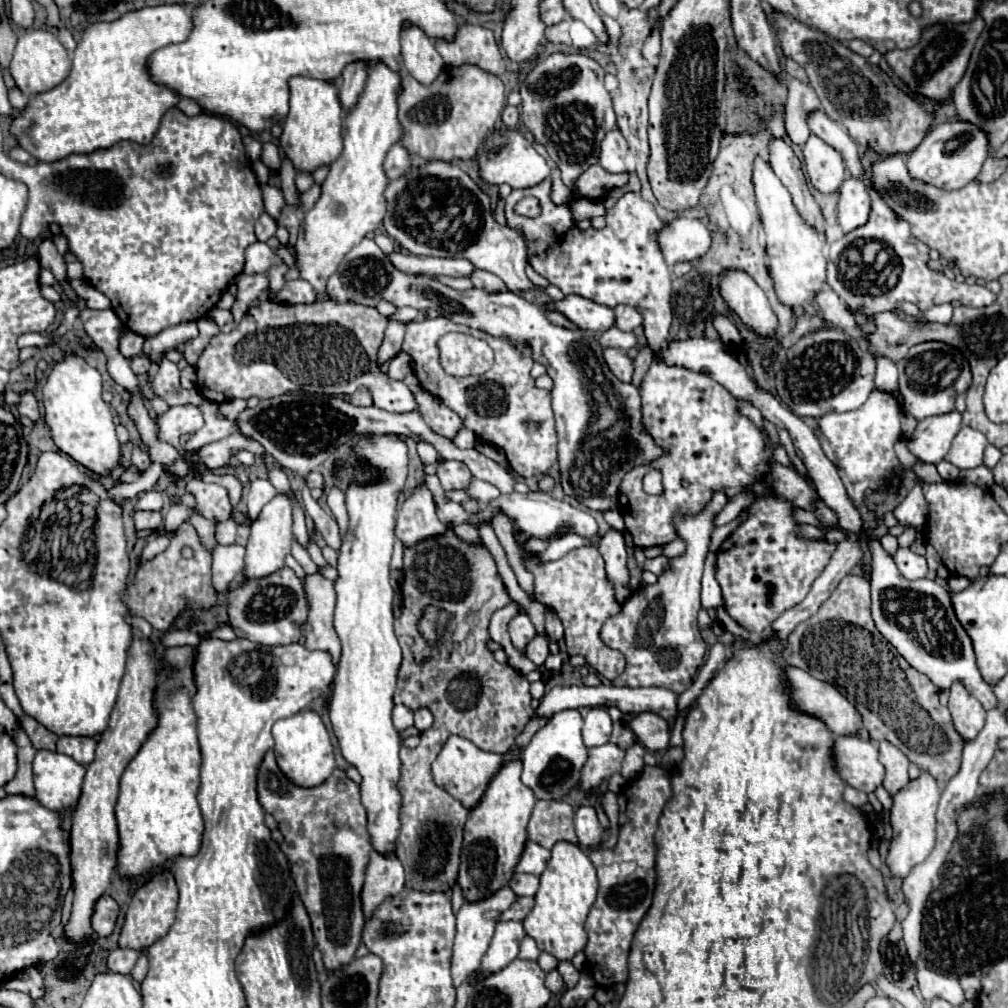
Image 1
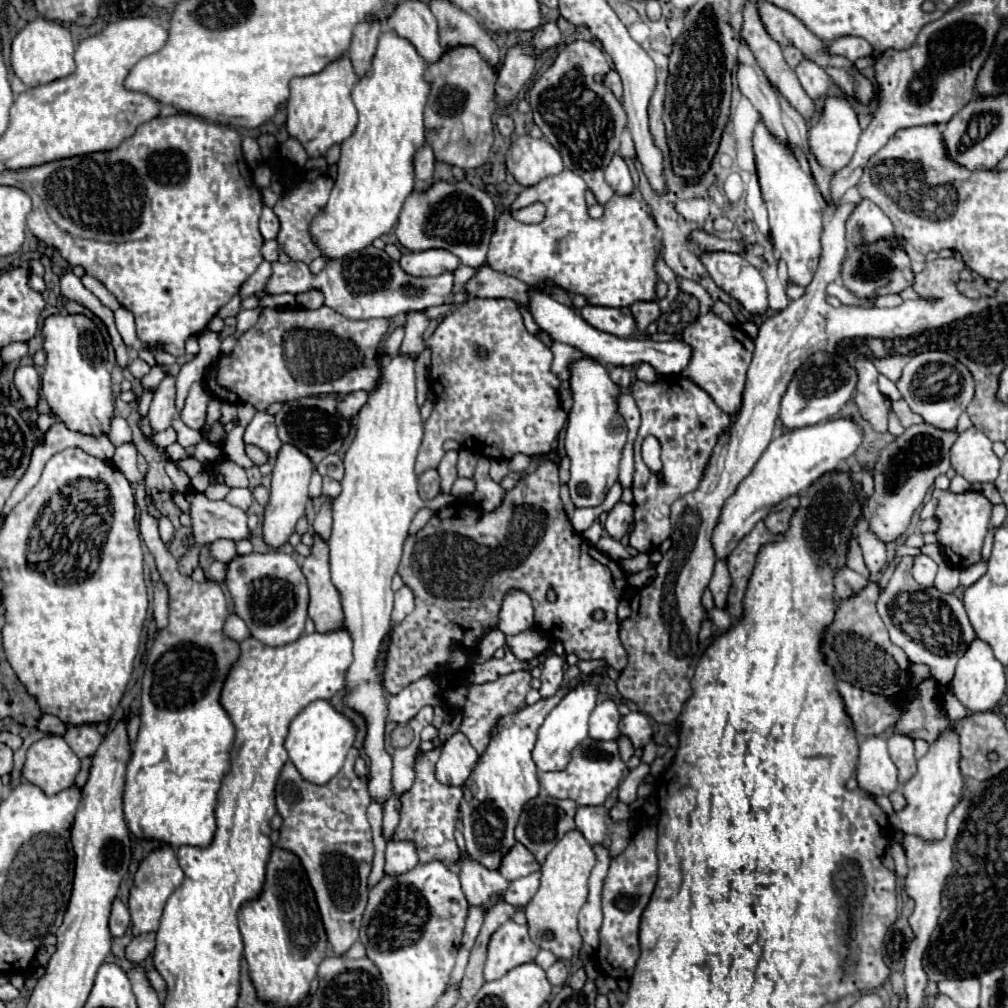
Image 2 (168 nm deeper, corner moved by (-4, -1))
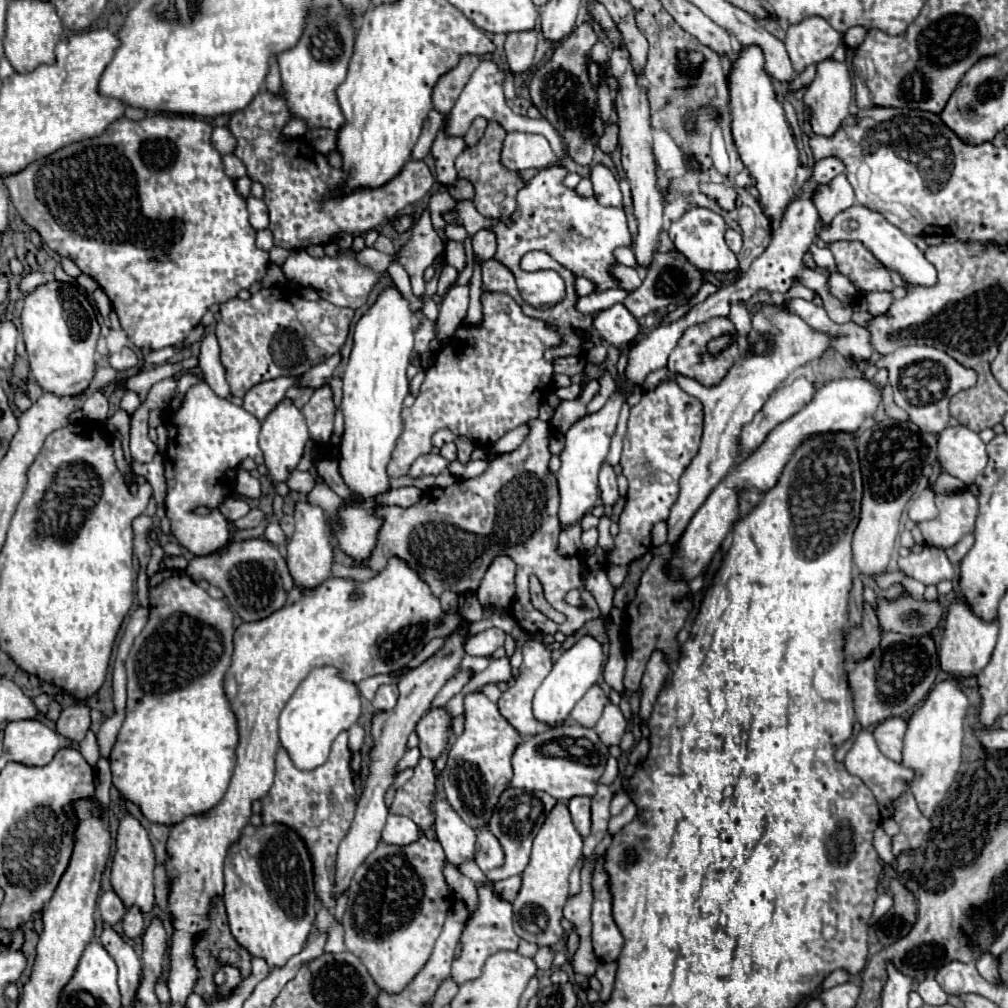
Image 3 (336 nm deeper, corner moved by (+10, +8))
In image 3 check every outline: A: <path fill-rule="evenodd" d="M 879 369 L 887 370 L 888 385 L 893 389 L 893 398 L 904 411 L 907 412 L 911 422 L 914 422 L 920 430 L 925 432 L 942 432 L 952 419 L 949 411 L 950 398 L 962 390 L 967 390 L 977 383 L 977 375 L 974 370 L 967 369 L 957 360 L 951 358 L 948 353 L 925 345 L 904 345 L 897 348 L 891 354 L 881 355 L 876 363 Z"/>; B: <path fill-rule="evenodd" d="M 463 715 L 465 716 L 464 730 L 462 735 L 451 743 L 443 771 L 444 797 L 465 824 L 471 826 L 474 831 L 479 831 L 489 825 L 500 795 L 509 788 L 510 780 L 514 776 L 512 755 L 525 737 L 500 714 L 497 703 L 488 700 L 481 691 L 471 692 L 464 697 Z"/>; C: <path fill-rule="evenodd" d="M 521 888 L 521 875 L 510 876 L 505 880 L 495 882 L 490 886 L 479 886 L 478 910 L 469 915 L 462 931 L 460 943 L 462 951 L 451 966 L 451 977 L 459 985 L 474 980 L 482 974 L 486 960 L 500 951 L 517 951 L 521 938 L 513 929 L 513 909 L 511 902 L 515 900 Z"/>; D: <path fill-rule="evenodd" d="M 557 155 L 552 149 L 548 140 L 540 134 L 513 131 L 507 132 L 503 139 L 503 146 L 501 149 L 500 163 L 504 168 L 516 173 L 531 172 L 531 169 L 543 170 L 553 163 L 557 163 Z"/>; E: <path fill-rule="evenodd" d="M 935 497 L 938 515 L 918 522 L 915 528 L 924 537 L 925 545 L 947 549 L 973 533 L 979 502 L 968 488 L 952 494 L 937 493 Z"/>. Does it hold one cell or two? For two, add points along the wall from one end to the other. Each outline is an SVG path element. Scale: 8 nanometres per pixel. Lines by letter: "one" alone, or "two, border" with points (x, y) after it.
A: one
B: one
C: two, border (491, 884), (492, 890), (499, 897), (510, 902)
D: one
E: one

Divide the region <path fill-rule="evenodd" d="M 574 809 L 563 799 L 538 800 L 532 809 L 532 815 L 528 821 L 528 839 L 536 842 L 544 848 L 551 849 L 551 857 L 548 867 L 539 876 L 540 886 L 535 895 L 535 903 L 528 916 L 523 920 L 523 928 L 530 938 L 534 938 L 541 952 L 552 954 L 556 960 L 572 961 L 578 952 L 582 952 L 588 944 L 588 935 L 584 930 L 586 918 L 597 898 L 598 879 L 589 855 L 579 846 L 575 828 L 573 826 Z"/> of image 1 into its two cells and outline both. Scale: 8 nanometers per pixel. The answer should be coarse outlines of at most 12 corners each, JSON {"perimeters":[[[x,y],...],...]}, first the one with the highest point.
{"perimeters":[[[563,799],[536,801],[529,841],[547,849],[579,845],[573,807]],[[582,847],[551,849],[524,931],[572,961],[588,944],[596,869]]]}

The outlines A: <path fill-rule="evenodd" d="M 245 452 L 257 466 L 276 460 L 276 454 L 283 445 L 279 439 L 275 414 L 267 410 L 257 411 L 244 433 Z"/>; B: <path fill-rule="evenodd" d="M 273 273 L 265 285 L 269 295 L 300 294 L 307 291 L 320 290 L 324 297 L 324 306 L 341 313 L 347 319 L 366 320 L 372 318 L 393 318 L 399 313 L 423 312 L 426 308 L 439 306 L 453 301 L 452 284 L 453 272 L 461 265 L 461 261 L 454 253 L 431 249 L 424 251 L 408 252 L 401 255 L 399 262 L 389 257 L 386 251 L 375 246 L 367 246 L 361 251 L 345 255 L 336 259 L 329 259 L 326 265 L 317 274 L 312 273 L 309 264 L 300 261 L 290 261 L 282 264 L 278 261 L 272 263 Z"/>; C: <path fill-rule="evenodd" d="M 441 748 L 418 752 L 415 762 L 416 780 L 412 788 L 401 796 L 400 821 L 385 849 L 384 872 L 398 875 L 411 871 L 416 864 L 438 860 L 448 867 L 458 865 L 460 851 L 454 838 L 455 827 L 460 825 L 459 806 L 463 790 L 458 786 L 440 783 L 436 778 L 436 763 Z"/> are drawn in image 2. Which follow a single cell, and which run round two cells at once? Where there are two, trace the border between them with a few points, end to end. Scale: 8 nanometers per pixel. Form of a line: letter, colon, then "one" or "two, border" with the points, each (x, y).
A: two, border (245, 444), (258, 446), (271, 460)
B: two, border (399, 262), (399, 265), (404, 270), (414, 276), (436, 276), (446, 271), (452, 274)
C: two, border (393, 840), (410, 839), (416, 846), (419, 861)

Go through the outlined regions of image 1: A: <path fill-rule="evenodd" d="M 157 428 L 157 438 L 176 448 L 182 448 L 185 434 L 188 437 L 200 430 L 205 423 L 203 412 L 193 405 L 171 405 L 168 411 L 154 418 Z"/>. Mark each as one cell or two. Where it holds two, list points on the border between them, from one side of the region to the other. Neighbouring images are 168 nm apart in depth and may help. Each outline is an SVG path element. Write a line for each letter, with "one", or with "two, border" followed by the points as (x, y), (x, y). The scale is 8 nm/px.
A: one

